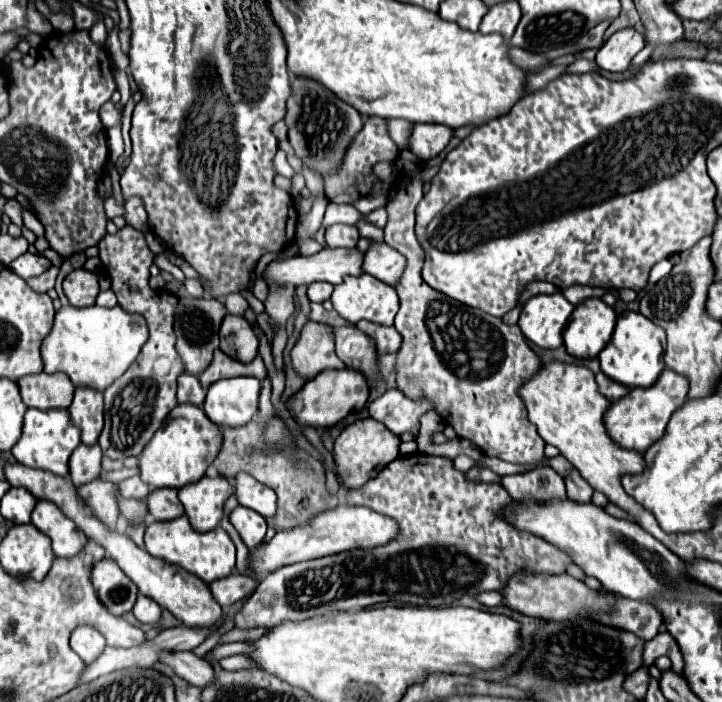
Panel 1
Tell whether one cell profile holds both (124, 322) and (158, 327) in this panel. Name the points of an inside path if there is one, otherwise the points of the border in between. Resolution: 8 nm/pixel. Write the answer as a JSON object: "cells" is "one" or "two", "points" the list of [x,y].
{"cells":"two","points":[[104,393],[135,362],[141,353],[141,348],[149,339],[149,327],[145,317],[139,313],[127,312],[121,305],[118,305]]}

